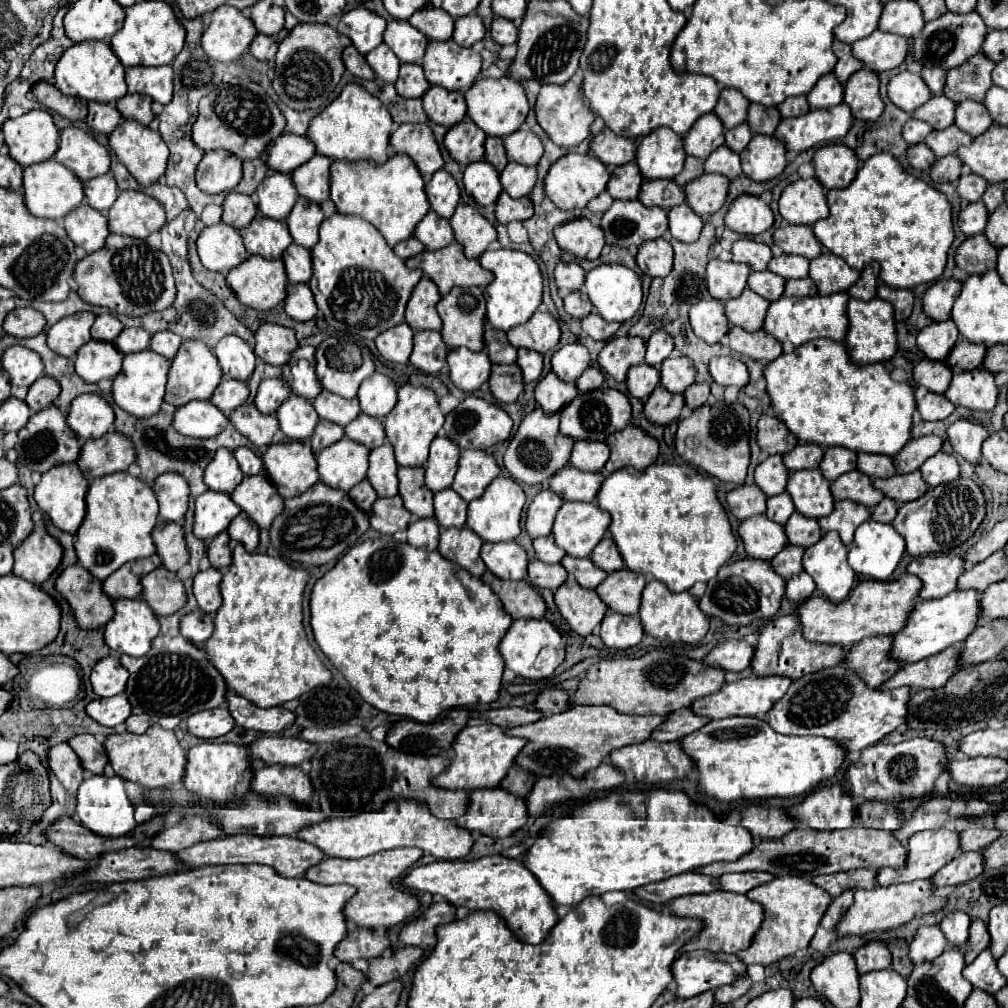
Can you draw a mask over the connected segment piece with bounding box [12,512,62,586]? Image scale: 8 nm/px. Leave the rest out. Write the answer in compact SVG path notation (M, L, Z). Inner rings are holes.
M40 512L34 514L32 534L14 550L12 574L40 586L60 564L62 546L46 532Z

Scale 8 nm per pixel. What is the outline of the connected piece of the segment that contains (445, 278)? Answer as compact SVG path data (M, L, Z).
M456 242L434 252L424 250L416 258L420 260L418 268L438 286L442 296L454 286L486 288L494 278L478 264L478 260L468 260Z

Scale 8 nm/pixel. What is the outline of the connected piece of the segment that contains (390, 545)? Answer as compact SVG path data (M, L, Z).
M390 536L356 544L352 550L348 550L336 562L336 566L332 570L328 570L314 584L312 594L310 594L310 626L314 632L314 640L320 646L320 650L328 656L332 666L342 672L342 676L362 696L364 702L378 708L380 712L404 716L405 719L416 720L416 722L430 722L430 720L436 720L442 712L448 712L452 708L464 708L464 706L472 706L472 704L490 704L498 698L502 672L504 672L504 660L498 652L498 644L510 624L512 624L512 618L502 608L500 598L480 578L474 578L464 568L450 564L438 552L414 548L406 542L392 540Z

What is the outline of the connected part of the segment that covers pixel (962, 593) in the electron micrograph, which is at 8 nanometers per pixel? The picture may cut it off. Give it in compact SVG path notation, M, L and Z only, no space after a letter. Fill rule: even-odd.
M954 590L936 600L918 600L914 612L910 614L906 628L894 636L892 656L904 662L918 662L926 656L934 656L948 646L960 644L978 626L982 608L978 590Z

